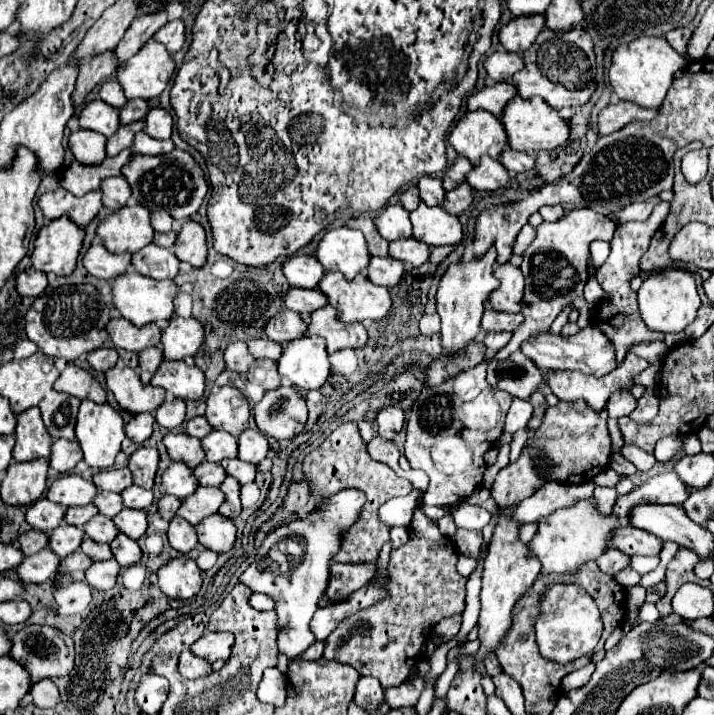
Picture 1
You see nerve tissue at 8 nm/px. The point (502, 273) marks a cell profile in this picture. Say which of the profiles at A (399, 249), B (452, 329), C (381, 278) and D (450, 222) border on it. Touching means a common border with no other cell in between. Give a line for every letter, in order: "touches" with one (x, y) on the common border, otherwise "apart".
A: apart
B: touches (498, 283)
C: apart
D: apart

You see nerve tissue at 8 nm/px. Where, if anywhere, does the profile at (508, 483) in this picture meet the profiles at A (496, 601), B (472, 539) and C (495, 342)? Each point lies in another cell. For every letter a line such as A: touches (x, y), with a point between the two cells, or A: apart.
A: touches (499, 505)
B: apart
C: apart

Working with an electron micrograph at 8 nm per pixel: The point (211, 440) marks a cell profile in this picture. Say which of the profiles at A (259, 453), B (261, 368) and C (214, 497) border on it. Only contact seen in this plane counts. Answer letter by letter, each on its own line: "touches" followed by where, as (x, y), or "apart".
A: touches (236, 446)
B: apart
C: apart

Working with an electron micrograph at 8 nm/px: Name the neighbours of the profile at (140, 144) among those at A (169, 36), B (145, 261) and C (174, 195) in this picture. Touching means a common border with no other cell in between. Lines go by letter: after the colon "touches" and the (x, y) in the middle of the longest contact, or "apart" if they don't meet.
A: apart
B: apart
C: touches (153, 155)

